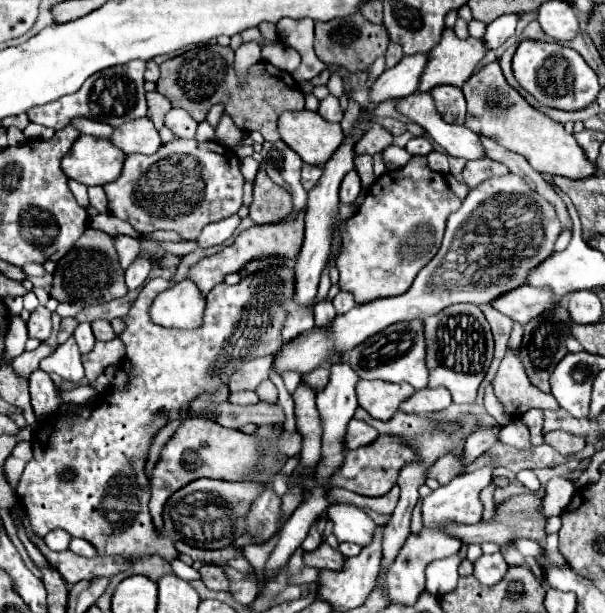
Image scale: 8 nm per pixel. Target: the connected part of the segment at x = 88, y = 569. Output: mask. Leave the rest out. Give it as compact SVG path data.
M29 534L29 538L39 546L39 550L51 562L51 566L59 570L59 574L65 578L67 584L77 584L81 580L93 580L99 576L115 576L117 572L133 564L133 562L125 562L119 558L81 558L69 550L51 552L51 550L45 550L45 546L41 546L43 538L35 538L33 534Z

